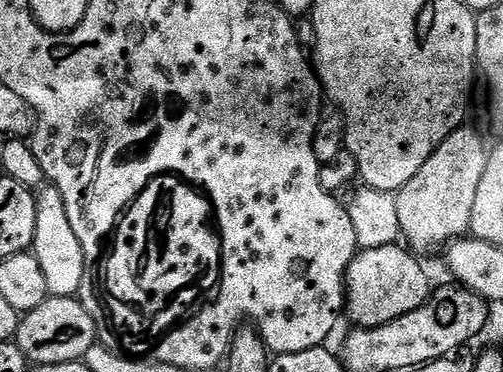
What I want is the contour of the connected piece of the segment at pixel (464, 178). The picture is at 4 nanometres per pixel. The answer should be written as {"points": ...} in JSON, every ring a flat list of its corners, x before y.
{"points":[[463,124,438,145,428,160,424,160,424,168,397,190,395,200,401,237,411,251,445,247,469,231,476,188,480,188,480,176,484,176,487,161,485,140,470,124]]}

